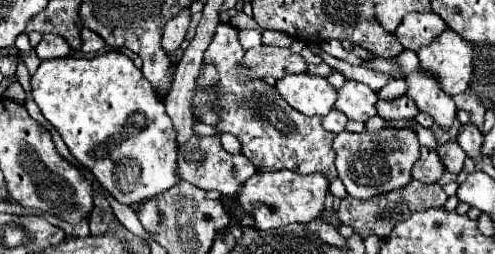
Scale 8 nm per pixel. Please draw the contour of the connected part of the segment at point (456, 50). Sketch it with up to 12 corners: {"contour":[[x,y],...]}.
{"contour":[[447,28],[417,56],[449,96],[467,90],[475,50]]}

